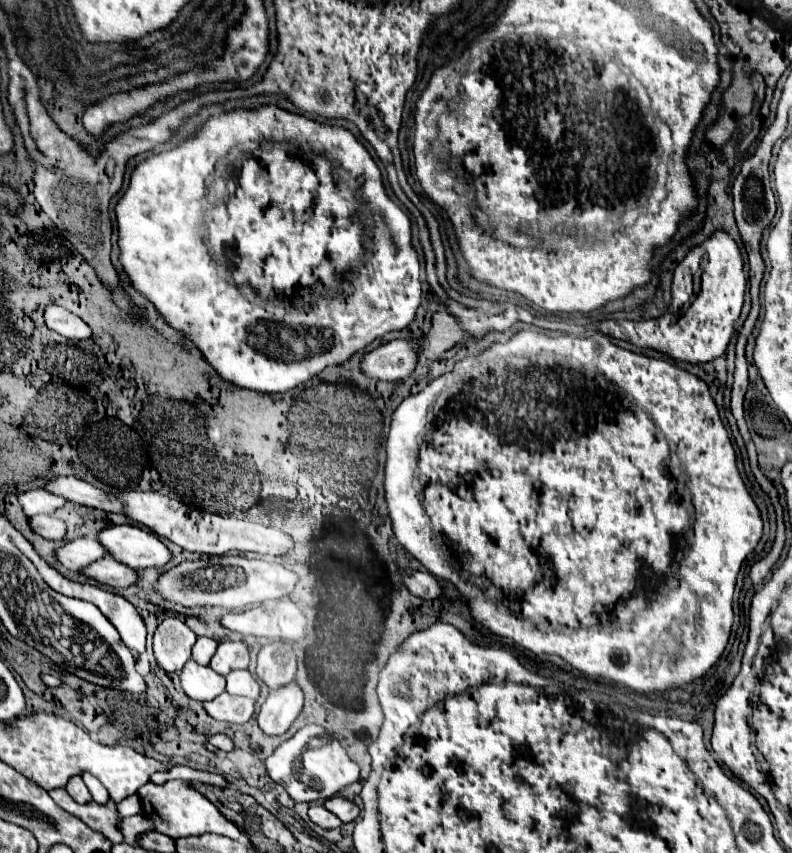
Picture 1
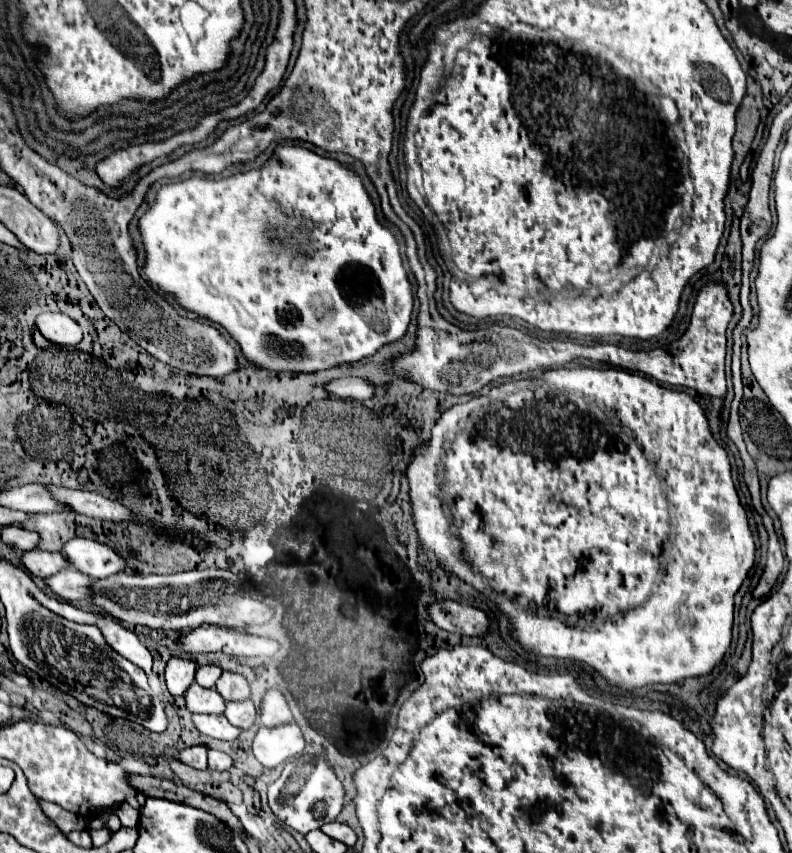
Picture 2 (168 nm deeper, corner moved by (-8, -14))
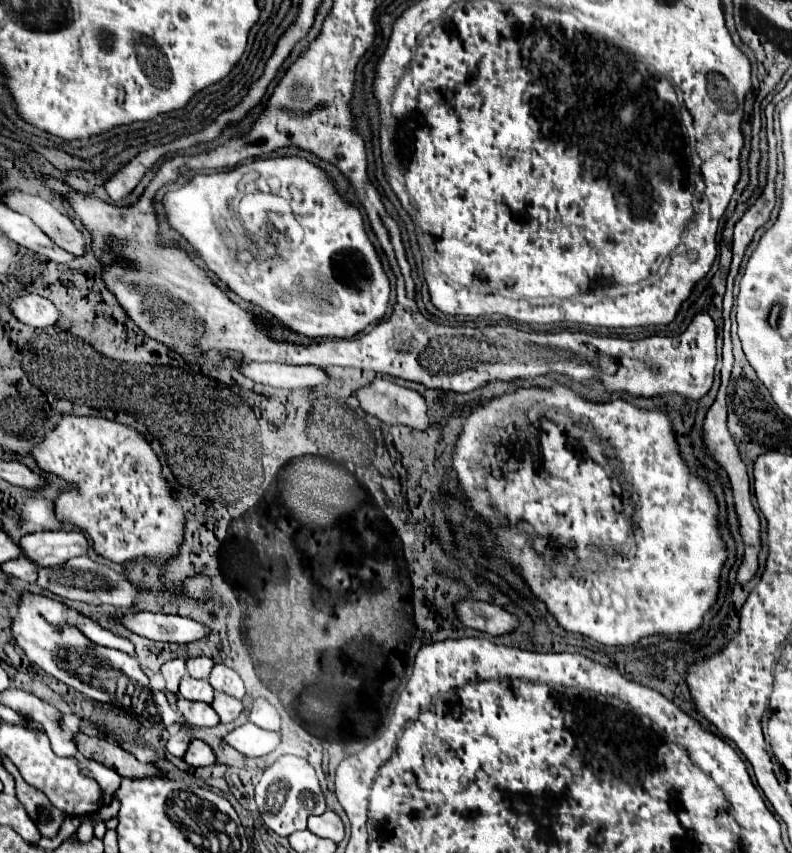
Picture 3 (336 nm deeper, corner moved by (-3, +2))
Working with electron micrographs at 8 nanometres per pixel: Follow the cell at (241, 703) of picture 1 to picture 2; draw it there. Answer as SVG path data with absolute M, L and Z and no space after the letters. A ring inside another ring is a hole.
M192 714L192 722L198 732L216 738L216 740L236 740L240 736L238 728L232 728L224 716L206 716L206 714Z

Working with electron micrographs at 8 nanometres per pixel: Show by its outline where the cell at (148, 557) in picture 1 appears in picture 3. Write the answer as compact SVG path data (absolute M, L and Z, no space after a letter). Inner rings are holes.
M55 530L35 532L19 540L25 556L39 566L61 566L75 556L87 556L89 540L79 530Z

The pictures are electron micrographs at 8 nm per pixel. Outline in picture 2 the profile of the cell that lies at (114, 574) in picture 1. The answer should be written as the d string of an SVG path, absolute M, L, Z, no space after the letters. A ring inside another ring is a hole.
M72 568L52 574L50 578L44 578L44 584L52 590L54 596L66 600L66 602L78 602L80 596L84 596L84 584L88 584L90 578L80 576L80 572L72 572Z

